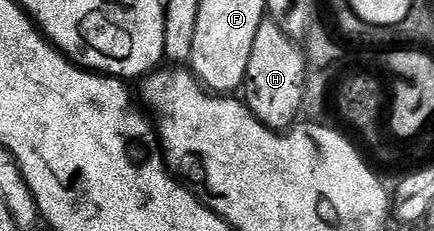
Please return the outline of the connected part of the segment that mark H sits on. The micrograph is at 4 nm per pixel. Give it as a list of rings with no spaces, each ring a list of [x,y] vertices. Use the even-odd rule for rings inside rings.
[[[271,20],[259,24],[251,60],[247,60],[247,76],[243,87],[243,101],[249,111],[269,130],[284,132],[302,117],[305,105],[307,59],[304,49],[289,38]]]

